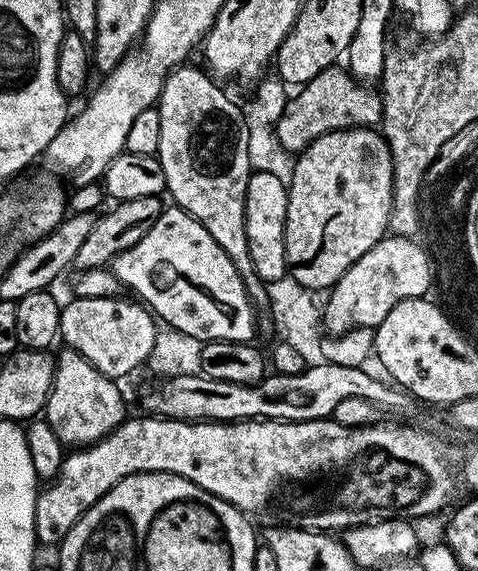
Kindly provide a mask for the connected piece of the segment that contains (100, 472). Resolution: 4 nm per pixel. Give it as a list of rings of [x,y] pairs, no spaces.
[[[154,415],[132,416],[124,420],[123,424],[105,435],[93,446],[79,447],[68,452],[63,458],[63,466],[59,474],[40,492],[35,504],[35,540],[40,546],[58,546],[69,535],[69,531],[79,522],[81,515],[93,507],[106,495],[121,479],[131,477],[135,473],[172,473],[178,477],[189,479],[197,483],[205,491],[209,491],[214,497],[225,499],[233,507],[237,507],[248,515],[263,513],[276,505],[287,516],[286,524],[297,529],[310,529],[312,531],[346,531],[356,529],[359,525],[375,525],[379,521],[394,521],[396,519],[416,519],[415,517],[431,517],[439,513],[451,501],[455,493],[455,477],[451,474],[451,465],[447,462],[447,449],[431,433],[423,429],[414,429],[411,425],[379,425],[380,423],[368,423],[366,425],[342,425],[333,419],[321,421],[268,421],[256,419],[254,421],[237,421],[234,423],[220,423],[218,421],[177,421],[169,417],[157,417]]]

